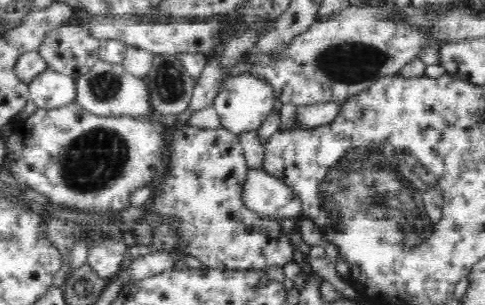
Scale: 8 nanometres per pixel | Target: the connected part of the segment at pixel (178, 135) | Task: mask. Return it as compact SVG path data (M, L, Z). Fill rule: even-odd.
M184 126L174 129L170 135L170 157L167 160L167 172L164 178L156 181L156 196L147 203L147 213L150 226L153 229L163 225L170 218L176 222L178 238L177 249L199 259L204 267L219 270L264 270L265 267L279 265L283 267L294 259L296 247L282 233L282 225L276 219L267 219L247 209L242 202L245 177L249 167L244 157L244 150L239 139L223 127L220 129L200 129Z

